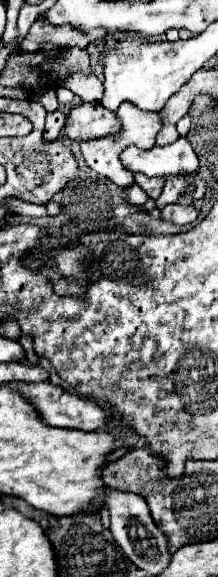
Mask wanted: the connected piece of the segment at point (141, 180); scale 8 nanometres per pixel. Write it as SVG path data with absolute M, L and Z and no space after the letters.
M137 173L135 175L135 183L151 197L151 199L157 199L161 195L161 189L165 185L165 179L163 177L147 177L147 175L141 175Z

